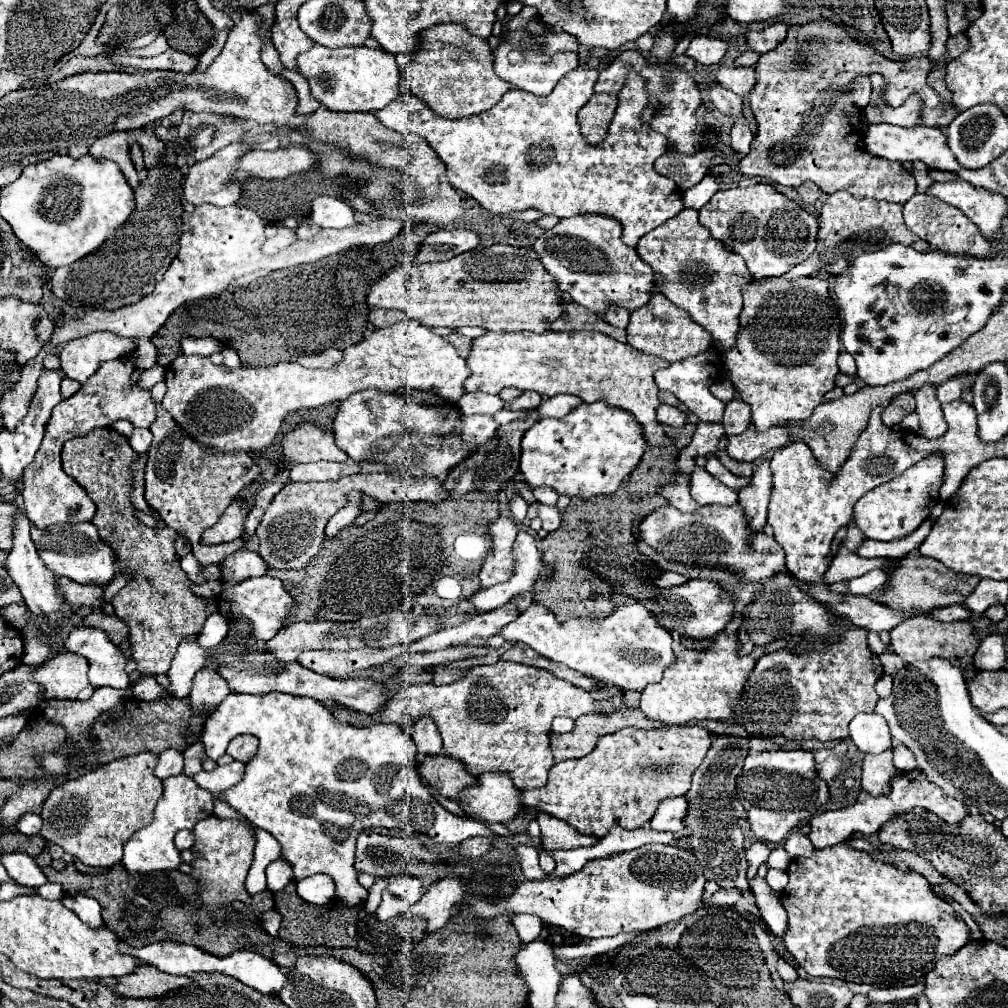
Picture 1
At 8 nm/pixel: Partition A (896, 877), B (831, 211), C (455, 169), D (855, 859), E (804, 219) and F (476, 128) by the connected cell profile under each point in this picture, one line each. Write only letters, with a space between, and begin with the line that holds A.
A D
B
C F
E

